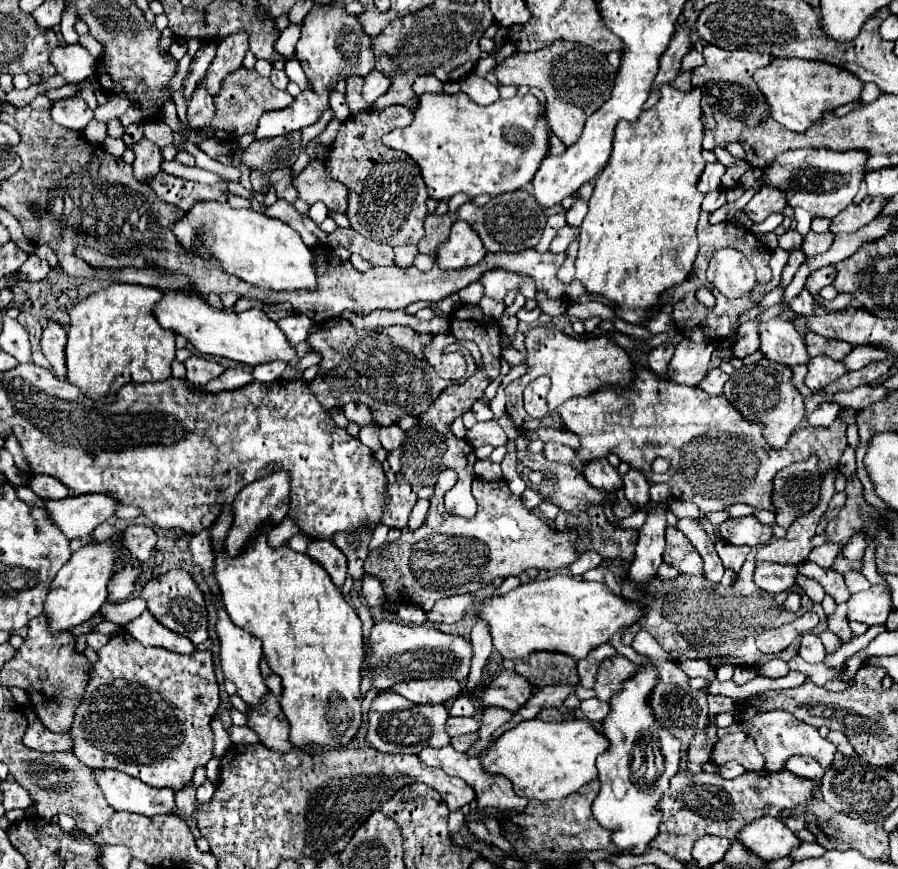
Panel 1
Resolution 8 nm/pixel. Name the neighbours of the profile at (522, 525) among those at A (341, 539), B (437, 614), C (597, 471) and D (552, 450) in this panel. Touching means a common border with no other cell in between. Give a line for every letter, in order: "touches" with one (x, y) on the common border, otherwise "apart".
A: touches (363, 563)
B: touches (447, 597)
C: apart
D: apart

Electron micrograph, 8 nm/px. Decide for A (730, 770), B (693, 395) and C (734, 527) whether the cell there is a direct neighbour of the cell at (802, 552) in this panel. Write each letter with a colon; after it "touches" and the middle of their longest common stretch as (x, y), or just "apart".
A: apart
B: touches (830, 469)
C: touches (763, 544)

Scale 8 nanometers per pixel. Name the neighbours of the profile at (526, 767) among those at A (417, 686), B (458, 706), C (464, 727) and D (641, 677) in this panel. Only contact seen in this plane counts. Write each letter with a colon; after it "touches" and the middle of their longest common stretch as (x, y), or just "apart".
A: apart
B: apart
C: apart
D: touches (601, 753)

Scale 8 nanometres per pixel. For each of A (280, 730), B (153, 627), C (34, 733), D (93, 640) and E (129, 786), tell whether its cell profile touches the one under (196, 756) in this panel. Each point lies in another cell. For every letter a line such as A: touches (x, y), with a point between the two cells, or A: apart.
A: apart
B: touches (155, 646)
C: touches (71, 740)
D: touches (104, 644)
E: touches (135, 778)

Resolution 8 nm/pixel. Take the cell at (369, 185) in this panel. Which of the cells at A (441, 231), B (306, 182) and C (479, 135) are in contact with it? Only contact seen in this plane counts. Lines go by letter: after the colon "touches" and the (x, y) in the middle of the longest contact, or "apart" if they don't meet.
A: touches (424, 230)
B: touches (339, 182)
C: touches (405, 153)

